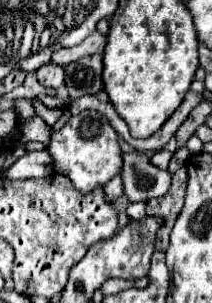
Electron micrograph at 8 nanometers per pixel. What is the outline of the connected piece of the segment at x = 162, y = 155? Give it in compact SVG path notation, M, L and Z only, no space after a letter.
M162 149L160 151L157 151L153 155L151 160L152 160L152 163L158 168L162 170L167 170L169 163L171 161L171 158L172 158L172 154L169 151Z

